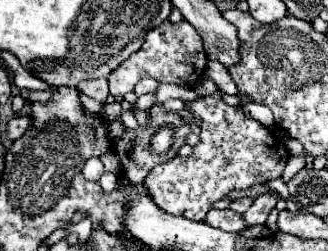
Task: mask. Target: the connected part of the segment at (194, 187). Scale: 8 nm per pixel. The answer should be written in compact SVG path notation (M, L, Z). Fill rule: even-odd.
M214 91L212 95L206 95L196 101L186 101L186 109L192 111L200 119L200 143L192 147L192 153L188 159L172 159L166 163L158 163L150 169L150 173L144 179L144 185L152 193L152 201L170 215L182 215L190 221L204 221L210 205L214 201L220 201L226 197L232 189L246 189L258 183L266 183L270 179L278 179L284 171L284 165L288 161L286 145L280 141L276 143L276 137L270 129L260 125L256 119L250 119L242 107L230 107L222 101L222 91Z

